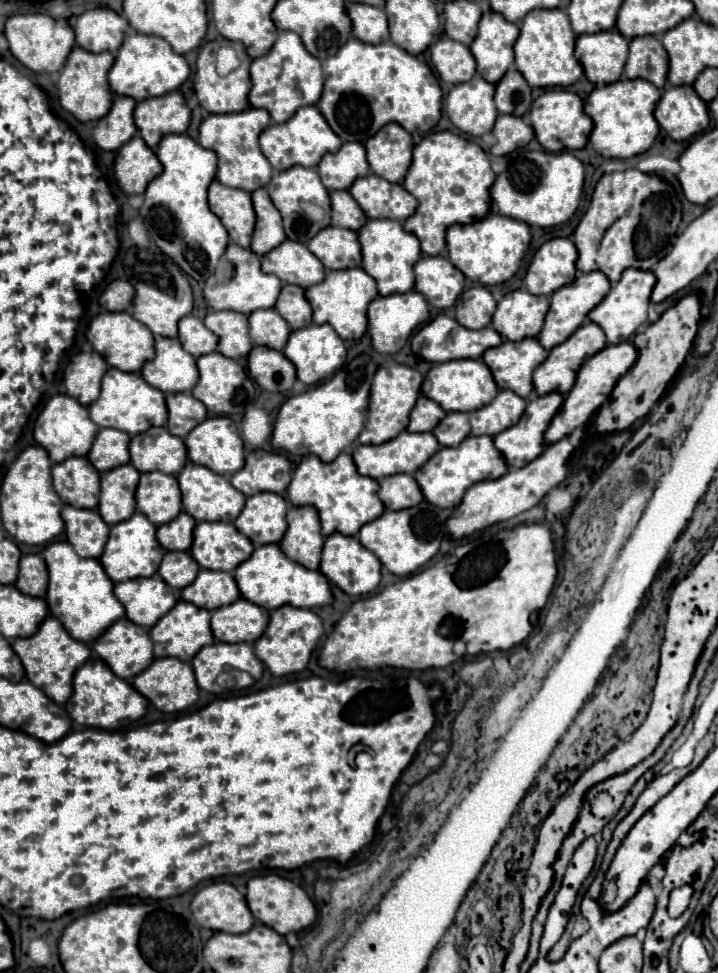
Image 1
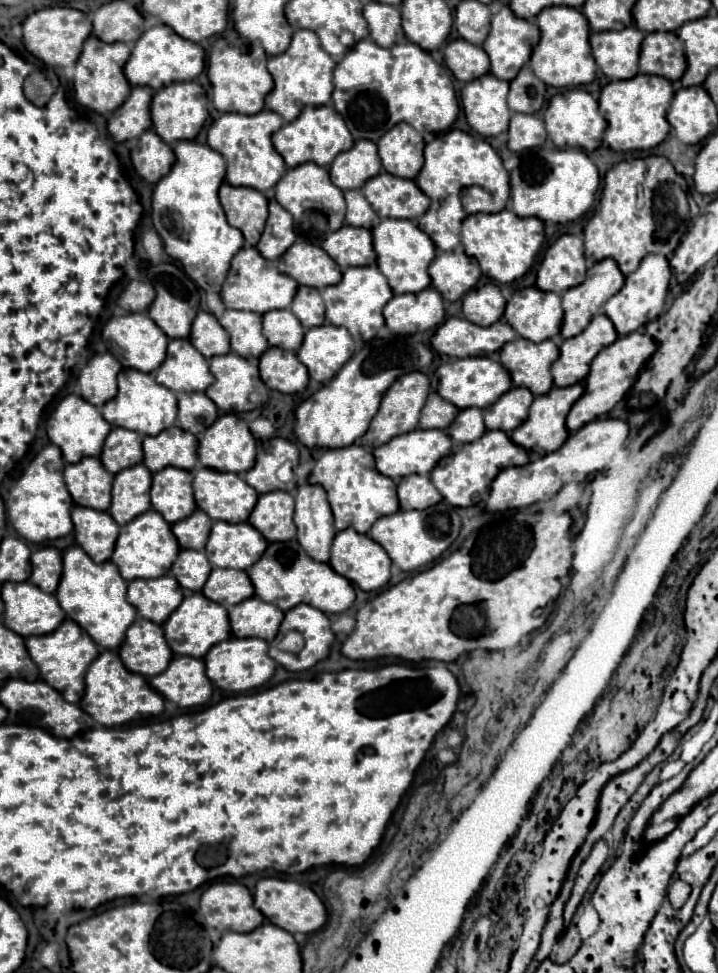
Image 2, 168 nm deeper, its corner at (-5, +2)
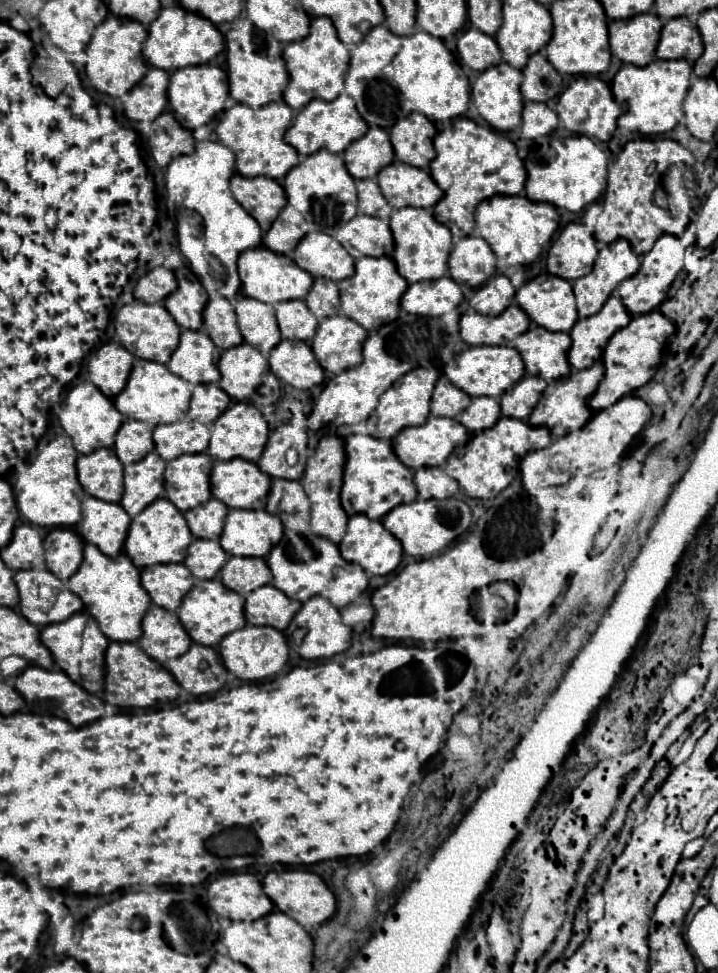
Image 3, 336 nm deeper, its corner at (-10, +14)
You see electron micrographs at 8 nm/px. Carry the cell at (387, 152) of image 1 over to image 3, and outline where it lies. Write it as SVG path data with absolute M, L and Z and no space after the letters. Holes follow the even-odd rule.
M409 112L389 130L389 142L393 146L395 158L417 168L425 168L435 156L433 136L433 122L419 112Z

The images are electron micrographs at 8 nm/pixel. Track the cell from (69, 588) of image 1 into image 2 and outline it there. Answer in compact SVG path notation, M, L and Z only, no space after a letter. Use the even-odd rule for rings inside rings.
M80 546L64 552L64 574L56 590L56 598L64 608L66 616L78 622L98 646L116 650L126 638L128 626L136 618L136 608L126 598L128 582L118 574L114 562L96 564Z

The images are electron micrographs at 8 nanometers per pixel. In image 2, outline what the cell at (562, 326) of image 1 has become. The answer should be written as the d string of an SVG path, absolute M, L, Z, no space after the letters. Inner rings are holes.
M606 258L606 260L596 262L594 266L590 266L588 274L586 274L586 280L580 286L574 286L574 288L570 288L562 294L564 322L562 322L562 332L560 334L564 338L572 338L572 336L580 334L590 324L590 320L602 310L604 302L608 298L612 298L624 286L624 280L626 280L624 274L618 270L618 264L612 258Z

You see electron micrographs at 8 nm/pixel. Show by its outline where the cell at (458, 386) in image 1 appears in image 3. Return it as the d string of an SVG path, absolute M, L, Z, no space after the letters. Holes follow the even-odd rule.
M471 346L463 350L461 354L457 354L455 364L447 372L447 378L455 386L459 386L459 390L475 398L481 394L499 396L503 390L511 388L523 374L525 374L523 360L515 348L511 346Z

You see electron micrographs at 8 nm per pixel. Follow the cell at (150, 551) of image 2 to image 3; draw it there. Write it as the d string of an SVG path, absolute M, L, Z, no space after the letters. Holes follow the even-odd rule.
M161 496L155 502L149 502L137 516L131 518L123 552L133 560L137 568L145 568L159 562L183 562L185 550L191 540L193 534L189 532L183 514L167 498Z

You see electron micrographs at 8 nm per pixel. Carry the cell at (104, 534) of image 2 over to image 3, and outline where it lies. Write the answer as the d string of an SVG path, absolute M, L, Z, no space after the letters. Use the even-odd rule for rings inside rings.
M85 494L83 502L83 518L79 522L81 534L85 540L93 542L103 554L115 556L121 546L129 526L129 514L115 502L103 502L95 496Z

